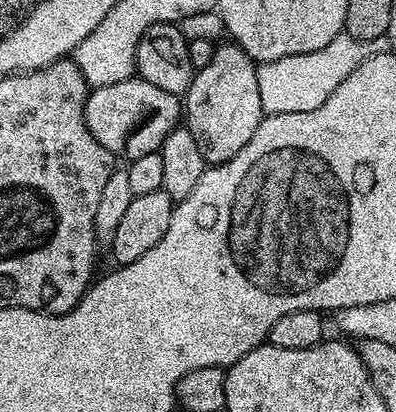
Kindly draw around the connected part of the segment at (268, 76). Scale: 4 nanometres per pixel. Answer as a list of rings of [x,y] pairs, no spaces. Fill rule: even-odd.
[[[343,35],[332,39],[328,47],[320,47],[320,51],[288,55],[279,61],[263,61],[258,65],[258,86],[260,87],[260,103],[263,114],[299,113],[300,111],[316,111],[348,74],[353,71],[356,56],[350,50],[352,41]]]

